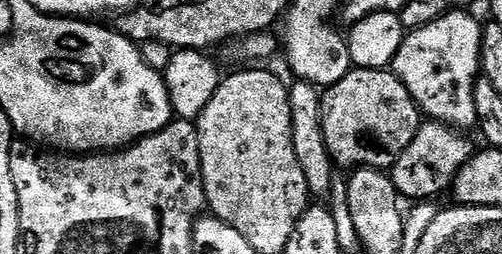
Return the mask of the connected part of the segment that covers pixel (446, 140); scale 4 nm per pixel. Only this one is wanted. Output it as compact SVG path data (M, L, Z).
M427 121L420 126L409 149L401 153L401 157L389 171L393 185L404 200L431 199L454 184L459 171L473 154L473 146L471 147L470 141L463 135L466 134L438 121Z

